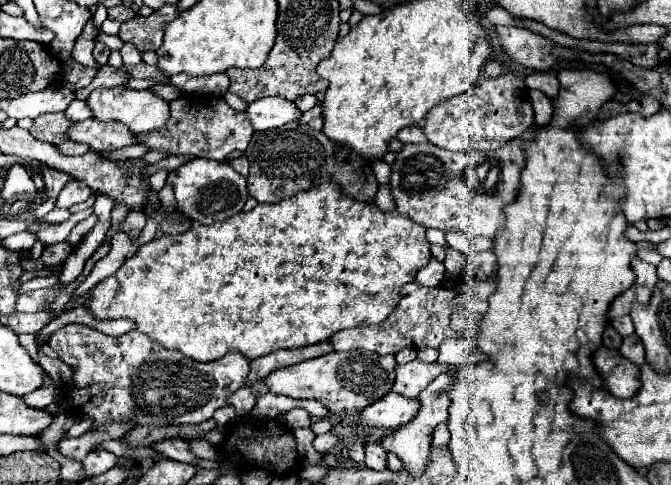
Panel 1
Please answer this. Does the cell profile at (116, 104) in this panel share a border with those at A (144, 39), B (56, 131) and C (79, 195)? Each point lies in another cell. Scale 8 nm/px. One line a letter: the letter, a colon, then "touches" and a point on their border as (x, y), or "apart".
A: apart
B: apart
C: apart

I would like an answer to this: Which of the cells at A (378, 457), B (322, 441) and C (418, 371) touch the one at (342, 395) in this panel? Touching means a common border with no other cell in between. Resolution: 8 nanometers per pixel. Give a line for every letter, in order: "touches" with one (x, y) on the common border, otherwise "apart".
A: apart
B: apart
C: touches (394, 377)

